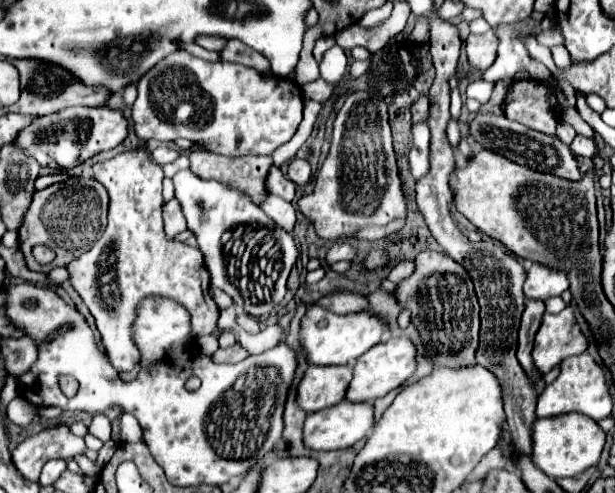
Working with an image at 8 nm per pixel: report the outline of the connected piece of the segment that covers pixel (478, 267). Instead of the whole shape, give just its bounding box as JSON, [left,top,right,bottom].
[416,19,536,453]

